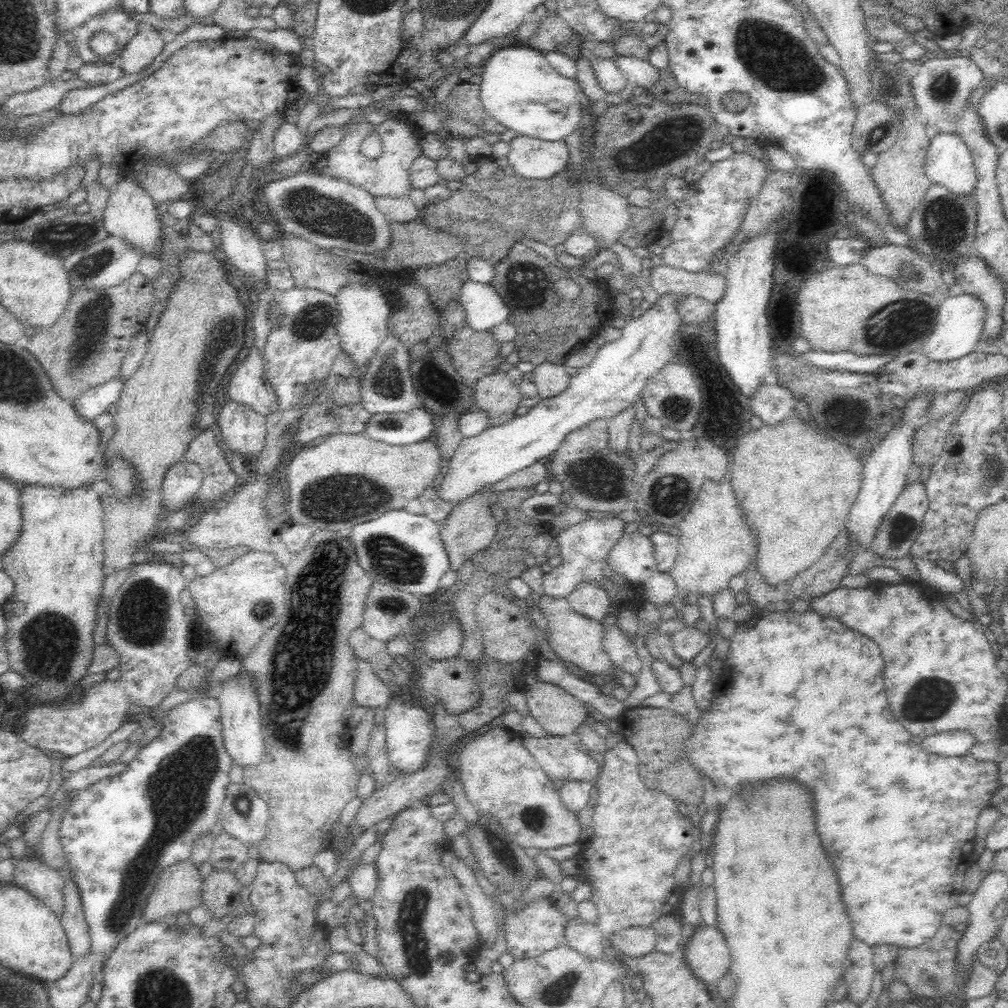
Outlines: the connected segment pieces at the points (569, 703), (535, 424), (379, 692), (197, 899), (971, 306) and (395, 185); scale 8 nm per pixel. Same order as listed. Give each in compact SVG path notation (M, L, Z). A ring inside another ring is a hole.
M534 683L526 699L530 715L550 736L573 737L573 732L590 716L590 707L556 684Z
M666 292L662 296L658 295L656 302L643 310L642 315L638 315L637 318L628 317L620 323L622 335L618 339L615 338L614 341L602 345L590 364L579 368L578 372L571 376L570 384L562 394L541 398L525 414L514 417L505 423L489 426L477 436L463 438L450 458L448 472L444 474L444 482L436 490L436 495L452 504L462 502L481 488L486 488L488 484L500 482L503 478L528 468L538 460L547 461L547 456L556 452L568 434L579 430L578 428L600 418L611 419L616 414L620 414L622 410L637 406L639 394L646 386L648 378L658 374L662 368L666 368L668 364L675 361L671 351L674 350L676 336L684 324L682 315L678 313L678 304L682 304L686 298L686 295L672 292Z
M361 662L357 669L357 678L354 681L353 700L360 708L376 710L385 706L389 701L390 692L373 673L371 665Z
M191 860L164 869L141 912L142 922L188 914L202 905L203 881L198 872Z
M966 292L948 296L939 306L934 330L926 340L921 352L928 355L930 359L938 361L957 359L970 353L982 336L986 318L988 318L988 309L980 297Z
M393 113L388 120L377 125L365 121L355 124L348 122L346 126L349 131L344 140L326 152L326 167L323 170L316 169L314 172L352 182L354 185L364 187L374 196L398 198L397 196L408 195L412 188L409 171L416 156L422 154L419 147L422 135L408 124L406 113ZM373 133L380 137L384 153L376 160L368 160L362 155L360 146L363 140L372 136Z

